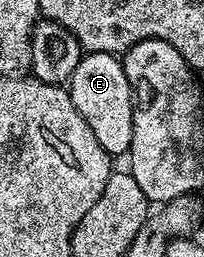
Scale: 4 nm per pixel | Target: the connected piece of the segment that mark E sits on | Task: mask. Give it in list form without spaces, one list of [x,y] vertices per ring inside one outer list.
[[[114,52],[83,54],[80,61],[77,62],[76,69],[71,74],[69,91],[73,98],[73,106],[77,106],[77,114],[81,114],[81,118],[85,118],[85,122],[89,122],[89,130],[93,130],[97,142],[101,142],[101,150],[105,150],[112,158],[126,157],[133,139],[134,102],[131,100],[130,84],[123,69],[122,59]]]

